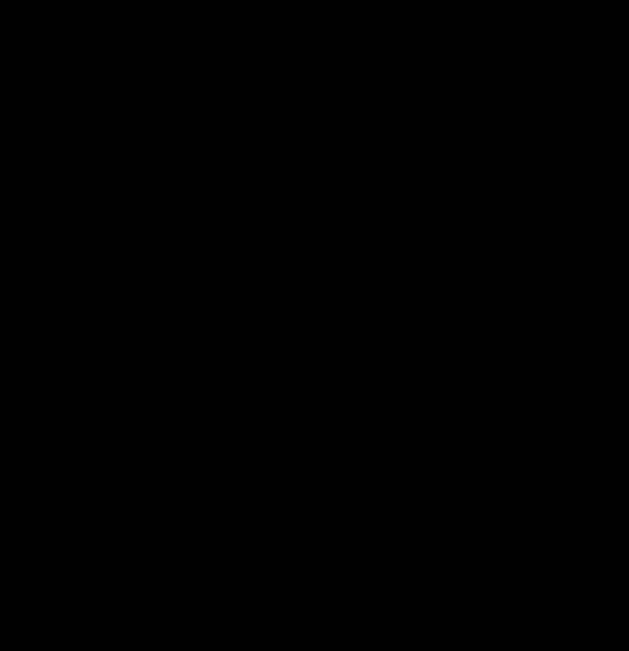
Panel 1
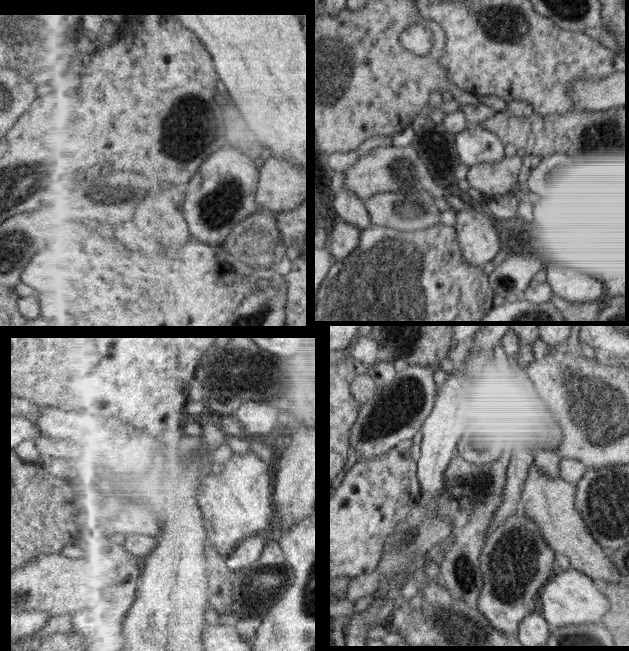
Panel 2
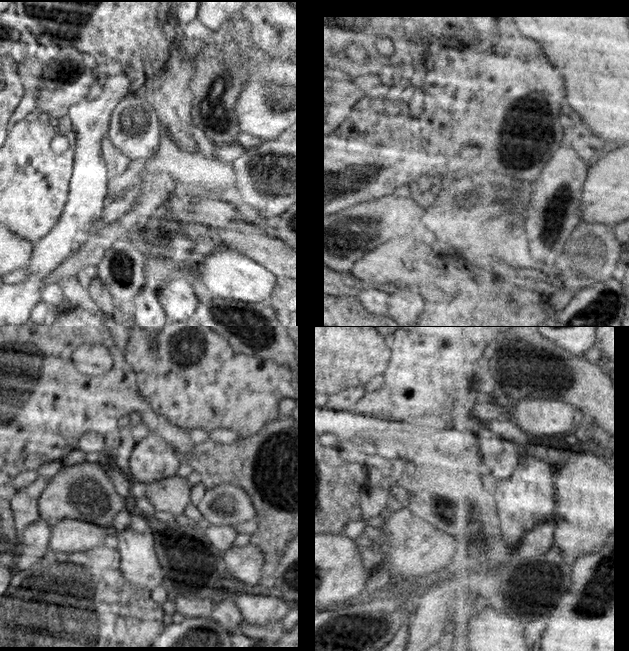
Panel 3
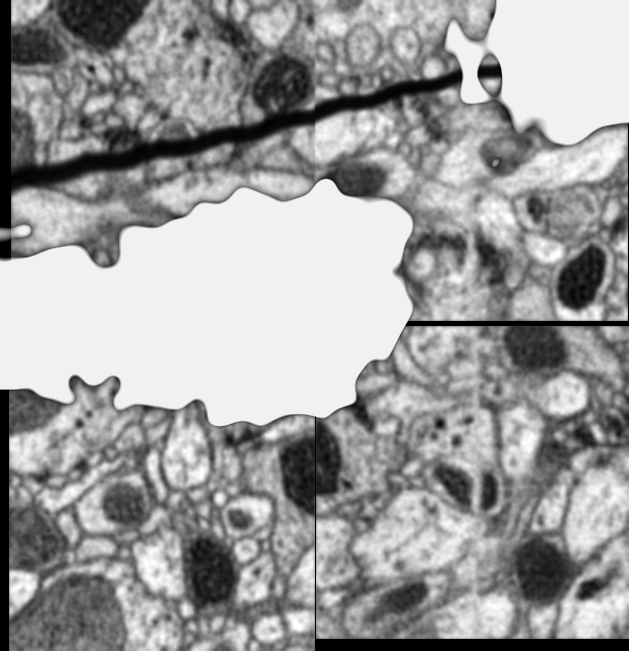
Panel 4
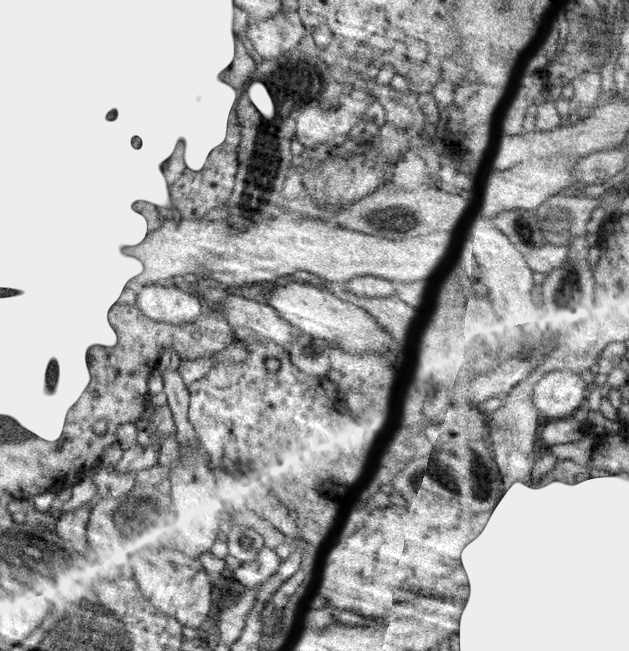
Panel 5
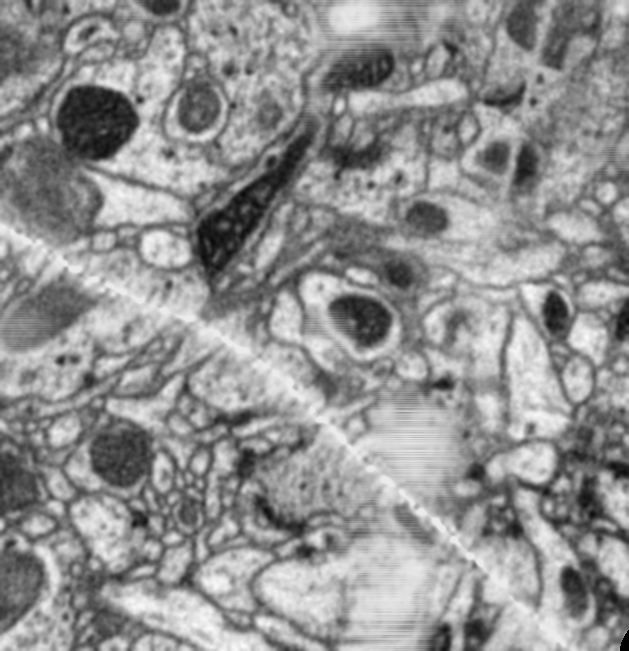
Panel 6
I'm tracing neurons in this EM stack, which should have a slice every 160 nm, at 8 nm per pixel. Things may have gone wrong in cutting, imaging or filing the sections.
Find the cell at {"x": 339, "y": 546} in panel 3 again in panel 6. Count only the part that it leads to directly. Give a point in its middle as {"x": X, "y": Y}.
{"x": 227, "y": 578}

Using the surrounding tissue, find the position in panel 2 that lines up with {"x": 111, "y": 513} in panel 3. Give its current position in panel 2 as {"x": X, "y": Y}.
{"x": 438, "y": 193}

